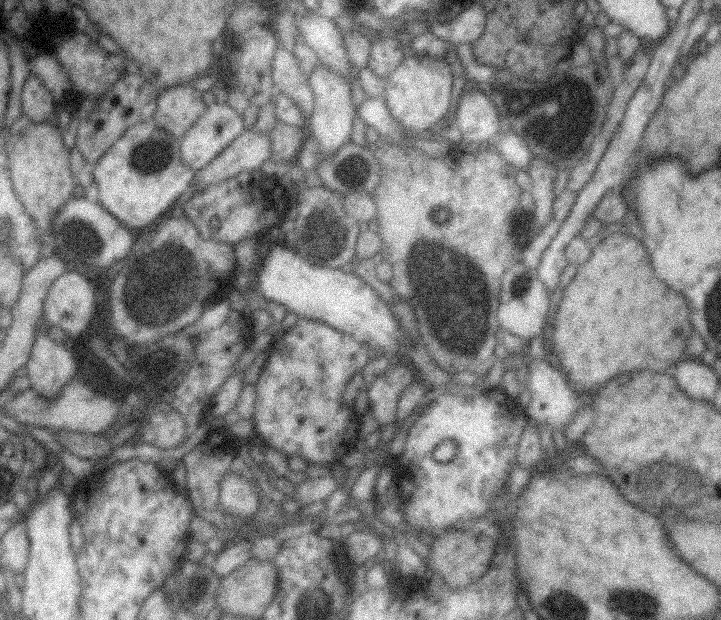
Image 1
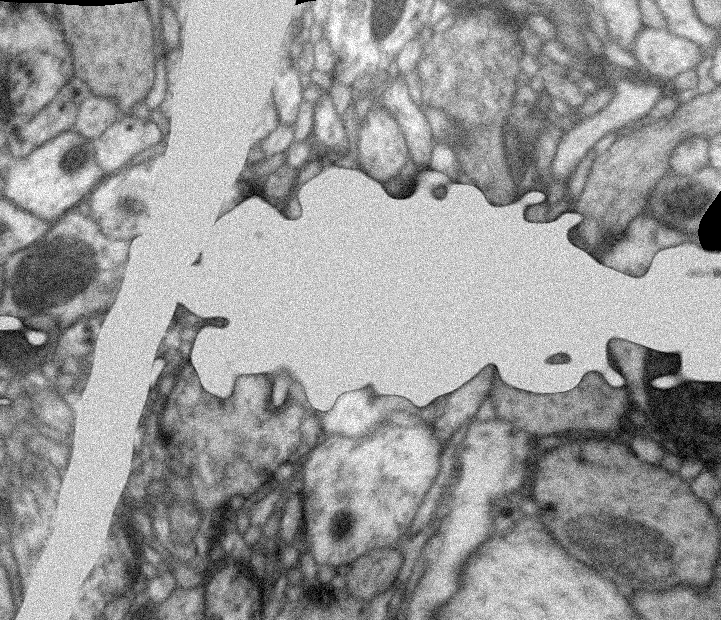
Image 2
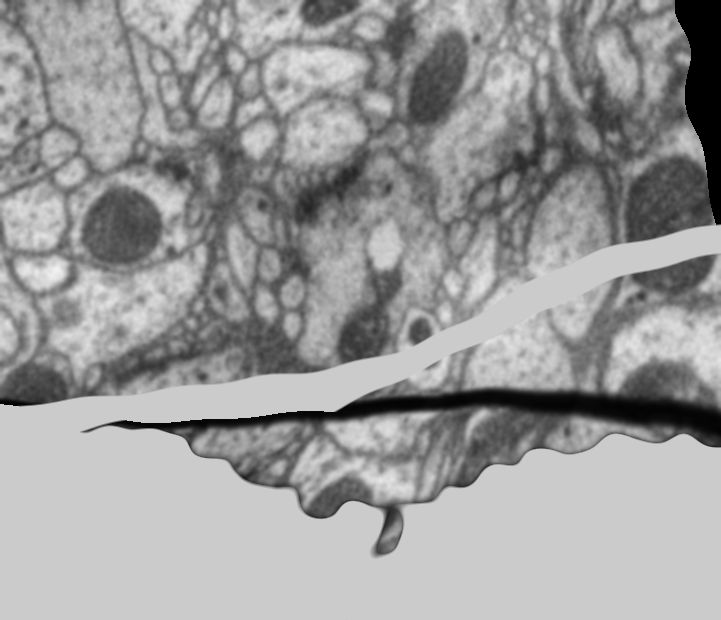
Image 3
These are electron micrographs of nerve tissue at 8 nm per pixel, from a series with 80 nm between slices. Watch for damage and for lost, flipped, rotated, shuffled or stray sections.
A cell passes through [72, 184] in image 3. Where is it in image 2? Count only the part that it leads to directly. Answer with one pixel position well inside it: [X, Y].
[122, 140]

